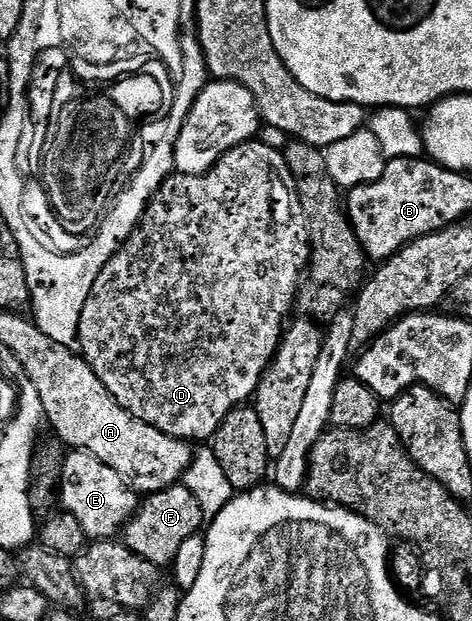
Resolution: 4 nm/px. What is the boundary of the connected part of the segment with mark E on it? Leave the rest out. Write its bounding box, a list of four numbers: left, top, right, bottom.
[59,451,138,541]

